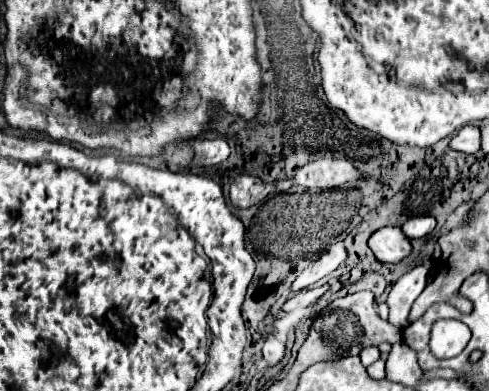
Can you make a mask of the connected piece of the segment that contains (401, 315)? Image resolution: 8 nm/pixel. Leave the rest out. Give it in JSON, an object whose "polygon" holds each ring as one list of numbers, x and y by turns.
{"polygon":[[421,264,421,266,415,266,413,270,409,270,407,274,403,274,393,284,389,298,387,298,389,322,393,326,399,326,399,328,409,326,409,310,411,310,413,302,417,300,417,296,427,286,427,276,429,276,429,270]]}

